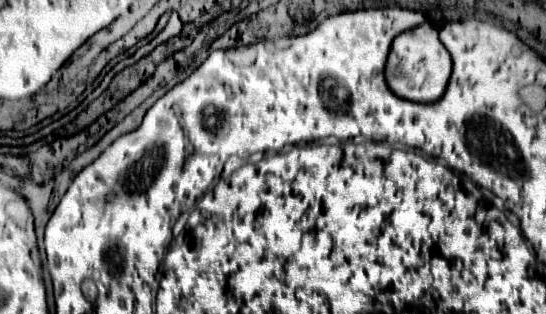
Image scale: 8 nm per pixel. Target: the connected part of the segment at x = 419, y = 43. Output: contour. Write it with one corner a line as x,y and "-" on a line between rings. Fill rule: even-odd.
424,22
418,28
404,32
392,42
392,50
386,62
386,82
396,96
420,104
440,100
442,92
446,92
450,72
450,52
446,52
444,44
438,38
438,28
432,22

